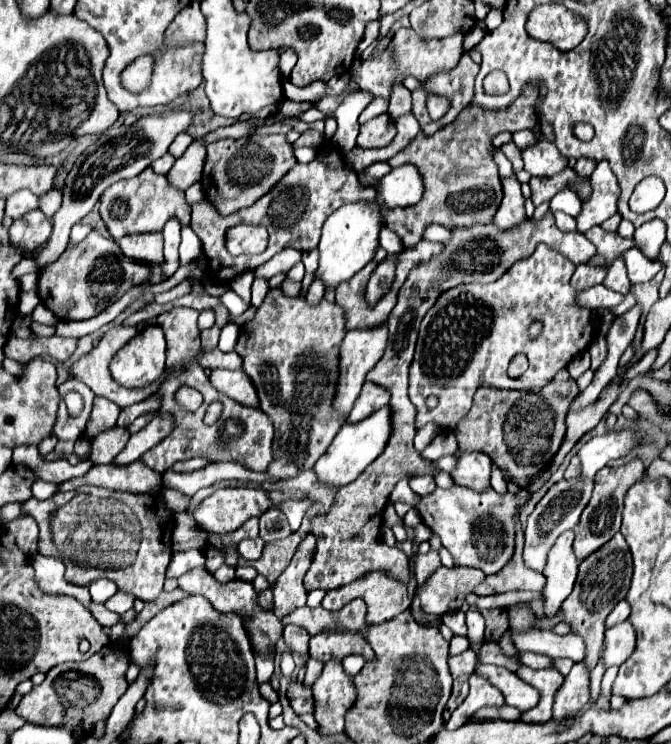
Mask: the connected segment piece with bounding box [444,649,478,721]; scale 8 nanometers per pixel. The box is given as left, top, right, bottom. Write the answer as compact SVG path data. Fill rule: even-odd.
M466 649L464 653L448 659L450 673L454 677L454 687L452 687L452 695L450 695L446 711L444 711L446 721L450 719L452 711L466 699L466 695L468 695L468 677L476 669L476 663L478 663L478 659L476 659L476 653L472 649Z

